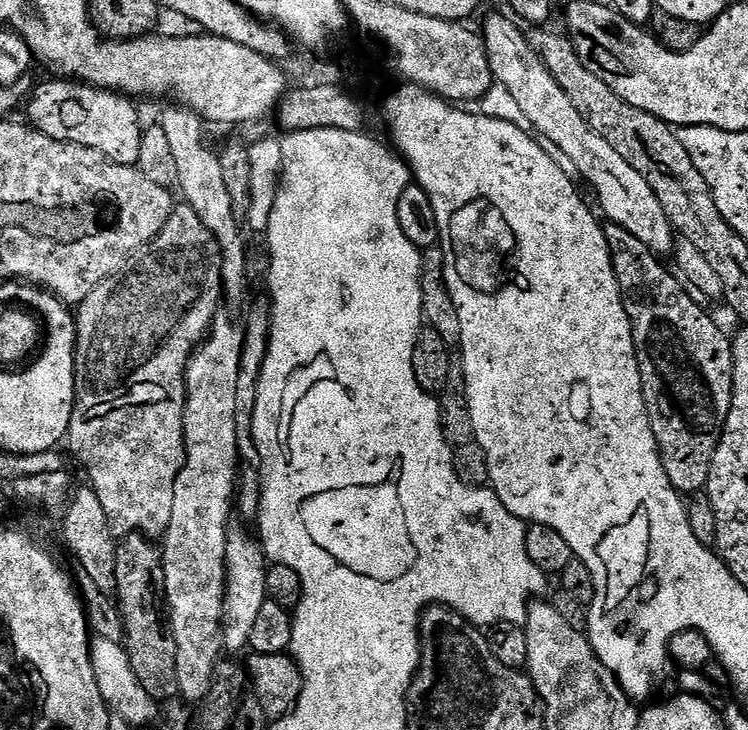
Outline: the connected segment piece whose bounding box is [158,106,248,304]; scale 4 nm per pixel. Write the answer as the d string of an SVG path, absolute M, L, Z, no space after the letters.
M175 106L176 108L168 108L165 110L161 116L158 116L158 123L162 126L162 130L166 130L166 142L170 142L170 154L174 154L174 166L178 169L178 178L175 182L175 187L180 188L183 203L190 206L190 210L194 210L194 214L198 214L198 218L202 218L202 226L206 226L206 230L210 230L210 234L214 236L218 246L220 247L220 283L222 285L222 296L225 301L228 300L232 304L240 304L244 300L244 295L248 292L248 248L244 245L244 236L240 233L240 228L242 228L241 221L234 218L234 208L231 205L230 192L226 190L224 177L222 175L221 167L219 165L219 158L215 151L211 152L208 149L208 144L204 141L204 128L206 129L205 121L201 120L196 113L191 112L188 108L183 106Z

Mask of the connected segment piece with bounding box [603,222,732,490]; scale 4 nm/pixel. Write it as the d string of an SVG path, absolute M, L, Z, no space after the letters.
M608 222L603 230L610 246L620 297L632 323L638 370L642 374L642 394L666 478L681 489L707 489L708 471L732 409L732 340L696 305L697 297L660 265L661 257L657 253L642 246L638 238L626 234L622 226Z

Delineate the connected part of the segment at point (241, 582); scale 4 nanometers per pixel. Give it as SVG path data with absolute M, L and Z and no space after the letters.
M229 531L226 542L226 583L224 586L224 648L227 651L240 652L248 648L250 629L258 619L258 610L262 610L268 599L266 590L266 557L260 541L248 532Z

